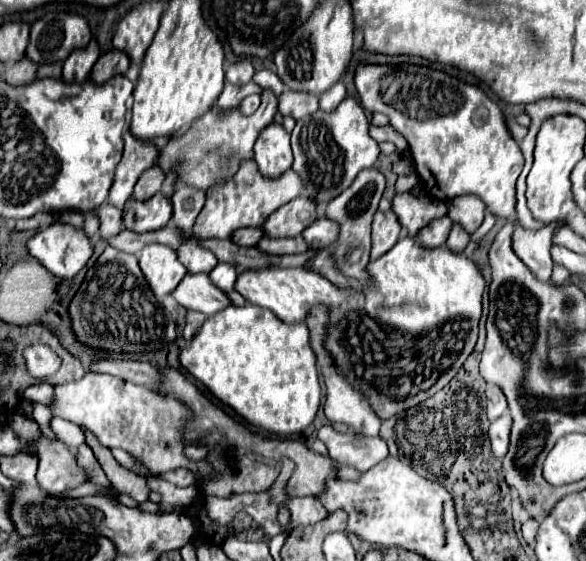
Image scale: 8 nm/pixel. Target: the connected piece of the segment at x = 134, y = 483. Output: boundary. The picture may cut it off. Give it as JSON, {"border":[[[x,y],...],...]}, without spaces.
{"border":[[[86,430],[86,444],[92,448],[92,452],[94,452],[94,456],[98,458],[102,470],[106,472],[108,480],[112,482],[112,486],[114,486],[118,492],[132,496],[136,502],[148,500],[148,492],[150,492],[150,490],[148,490],[148,486],[146,486],[146,480],[144,480],[142,476],[138,476],[138,474],[122,468],[122,466],[112,458],[110,450],[104,448],[102,444],[98,444],[98,440],[96,440],[88,430]]]}

